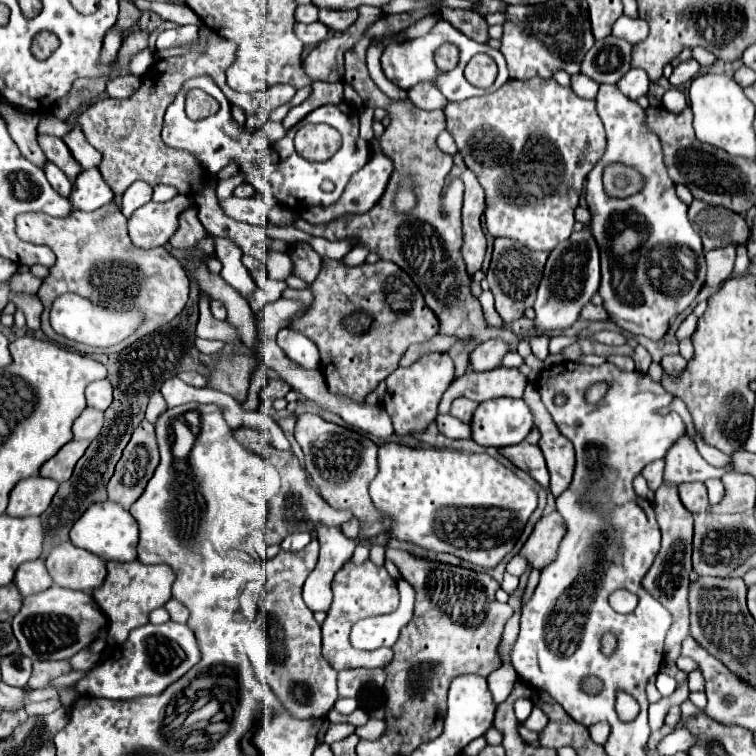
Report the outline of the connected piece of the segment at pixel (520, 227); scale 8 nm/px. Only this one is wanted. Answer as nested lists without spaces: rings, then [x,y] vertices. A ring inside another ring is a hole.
[[[510,79],[494,93],[448,103],[444,115],[446,131],[454,137],[458,153],[486,191],[484,217],[490,235],[512,237],[526,247],[544,251],[552,251],[560,241],[570,237],[574,209],[578,207],[584,181],[588,171],[602,159],[606,147],[604,125],[596,113],[596,101],[580,99],[570,87],[562,87],[554,79]]]

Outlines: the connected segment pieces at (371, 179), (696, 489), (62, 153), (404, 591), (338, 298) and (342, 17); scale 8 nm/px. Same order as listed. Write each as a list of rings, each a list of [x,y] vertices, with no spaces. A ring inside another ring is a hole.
[[[374,153],[372,159],[348,181],[344,195],[332,203],[332,207],[310,207],[304,211],[304,219],[312,225],[324,225],[340,215],[368,213],[386,191],[394,163],[384,153]]]
[[[692,481],[692,483],[680,483],[678,487],[682,505],[690,511],[690,513],[704,513],[708,511],[708,495],[706,495],[706,487],[704,483]]]
[[[38,135],[38,143],[40,143],[46,159],[56,163],[70,179],[72,179],[72,175],[78,175],[82,171],[82,167],[74,161],[72,153],[68,151],[68,147],[62,139],[50,137],[50,135]]]
[[[398,579],[398,591],[400,591],[400,605],[394,613],[362,619],[352,627],[350,641],[356,649],[392,647],[398,641],[402,627],[410,623],[414,613],[414,587],[408,581]]]
[[[322,257],[322,263],[320,275],[310,285],[314,303],[310,311],[290,327],[318,345],[322,355],[320,371],[328,389],[354,403],[364,403],[364,397],[398,367],[400,357],[412,343],[424,343],[438,333],[438,319],[424,303],[424,297],[410,275],[400,271],[392,261],[380,259],[374,265],[362,263],[358,267],[346,267],[340,261]],[[360,309],[372,315],[374,325],[362,335],[346,333],[342,319]]]
[[[320,9],[320,21],[332,29],[332,31],[344,31],[348,29],[358,17],[358,11],[328,11],[328,9]]]

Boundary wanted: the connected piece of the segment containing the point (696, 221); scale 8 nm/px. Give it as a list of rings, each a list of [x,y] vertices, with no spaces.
[[[692,201],[688,207],[690,223],[700,231],[704,251],[722,247],[722,245],[746,245],[750,239],[750,229],[746,221],[724,207],[712,207],[704,201]]]

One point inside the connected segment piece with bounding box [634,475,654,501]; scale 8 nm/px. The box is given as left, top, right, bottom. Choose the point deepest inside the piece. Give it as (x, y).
(640, 487)

